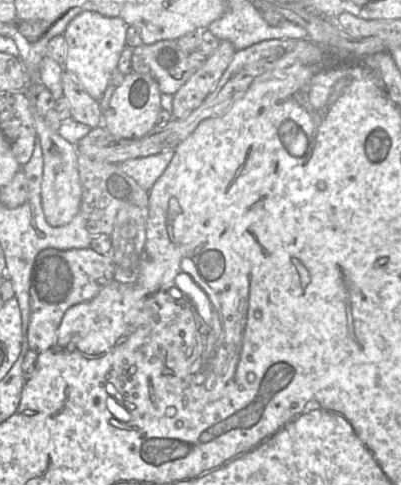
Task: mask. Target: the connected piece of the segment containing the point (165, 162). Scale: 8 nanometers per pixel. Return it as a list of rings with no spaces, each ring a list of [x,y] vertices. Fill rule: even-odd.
[[[170,148],[159,154],[125,160],[119,168],[132,177],[138,185],[146,191],[154,186],[170,164],[175,153],[175,148]]]

